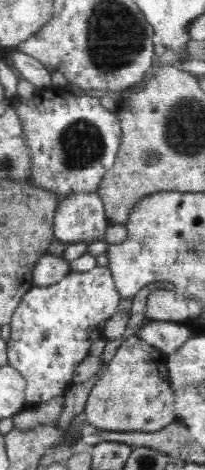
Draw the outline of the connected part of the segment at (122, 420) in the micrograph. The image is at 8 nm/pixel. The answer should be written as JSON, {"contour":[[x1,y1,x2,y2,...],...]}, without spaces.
{"contour":[[137,336,127,338,93,386,85,403,86,422,95,431,155,433,176,421,168,355]]}

